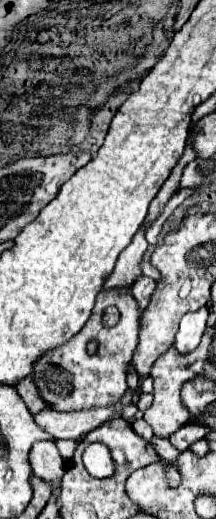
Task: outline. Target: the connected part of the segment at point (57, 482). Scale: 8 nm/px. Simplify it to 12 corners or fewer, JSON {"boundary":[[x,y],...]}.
{"boundary":[[54,442],[30,450],[34,476],[62,486],[66,468]]}

